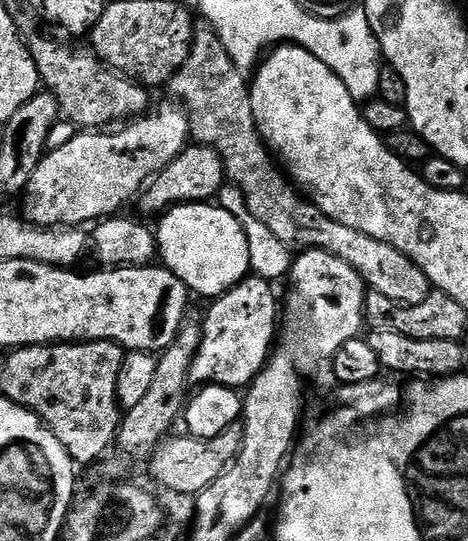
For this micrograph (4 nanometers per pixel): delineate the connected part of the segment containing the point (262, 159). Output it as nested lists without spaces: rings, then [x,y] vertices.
[[[199,29],[195,33],[195,44],[191,46],[189,61],[174,75],[169,84],[174,98],[178,100],[187,116],[191,118],[191,139],[196,144],[211,147],[223,159],[223,169],[228,180],[235,182],[234,190],[245,196],[245,205],[261,225],[268,229],[282,241],[286,247],[296,252],[328,251],[341,261],[349,261],[353,269],[363,278],[364,284],[370,290],[389,297],[389,301],[397,301],[405,305],[421,305],[425,297],[429,297],[433,290],[429,277],[421,273],[421,269],[405,253],[393,249],[385,241],[377,241],[377,237],[369,237],[369,233],[357,233],[357,229],[349,229],[349,225],[341,225],[341,221],[333,221],[333,217],[325,217],[321,209],[304,197],[293,186],[292,180],[281,170],[280,164],[273,158],[263,138],[259,136],[259,126],[253,117],[253,101],[249,79],[244,72],[237,69],[229,53],[225,51],[221,41],[210,29]]]

